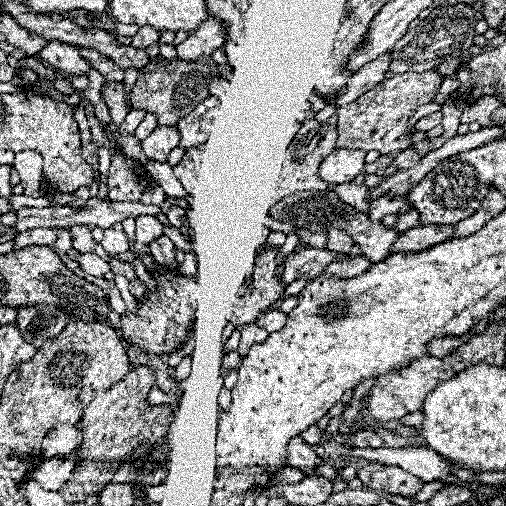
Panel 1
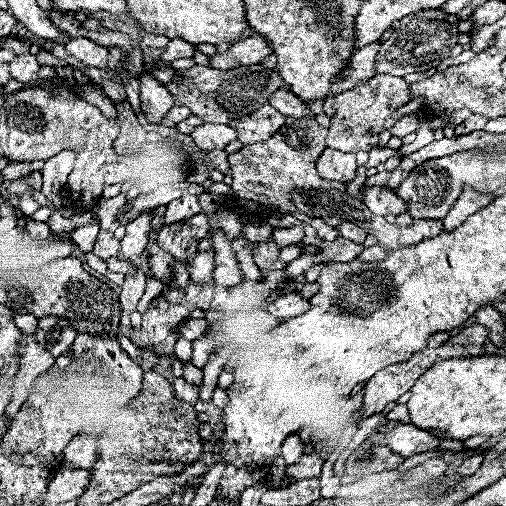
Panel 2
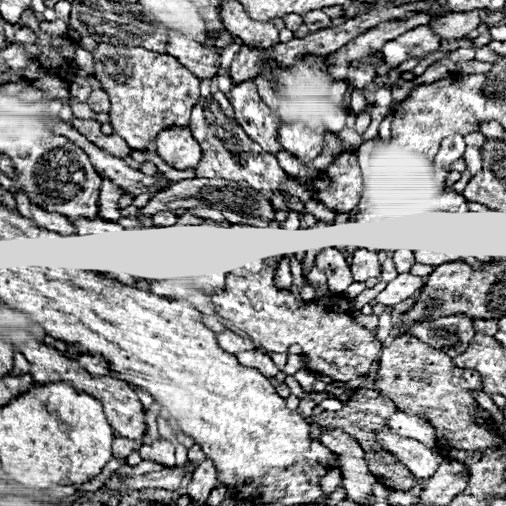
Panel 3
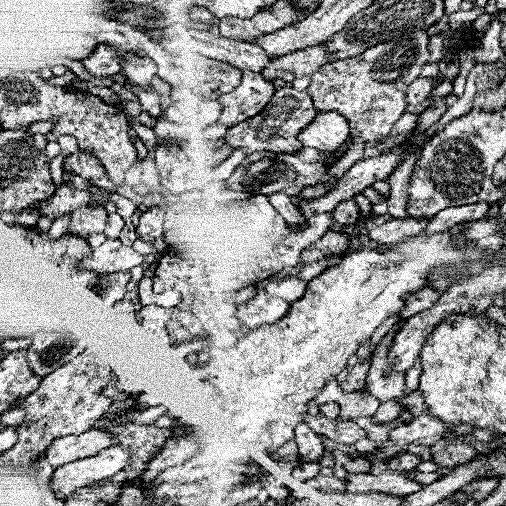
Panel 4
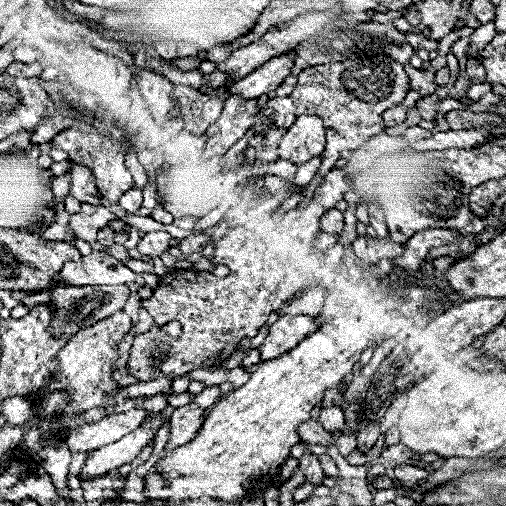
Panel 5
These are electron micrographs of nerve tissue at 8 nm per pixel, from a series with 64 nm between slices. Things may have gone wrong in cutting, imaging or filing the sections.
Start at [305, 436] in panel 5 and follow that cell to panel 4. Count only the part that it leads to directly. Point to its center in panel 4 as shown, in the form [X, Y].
[344, 432]

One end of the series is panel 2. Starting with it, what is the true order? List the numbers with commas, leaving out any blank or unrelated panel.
2, 1, 3, 4, 5

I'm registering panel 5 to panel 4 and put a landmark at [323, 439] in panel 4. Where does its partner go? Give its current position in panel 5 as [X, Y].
[324, 454]

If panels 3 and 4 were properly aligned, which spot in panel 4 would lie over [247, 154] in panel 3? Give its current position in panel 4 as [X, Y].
[257, 130]

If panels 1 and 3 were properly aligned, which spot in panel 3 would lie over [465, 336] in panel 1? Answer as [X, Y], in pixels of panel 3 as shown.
[66, 354]

